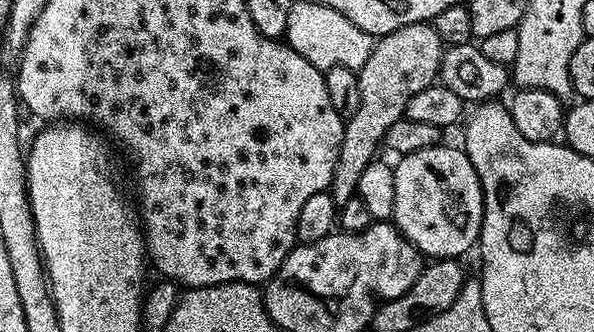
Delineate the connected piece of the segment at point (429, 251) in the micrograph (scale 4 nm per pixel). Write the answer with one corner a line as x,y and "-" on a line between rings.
437,146
434,148
427,148
426,150
418,150
409,156
399,157
395,161
394,167
396,173
394,174
394,210
392,211
392,220
395,223
396,229
409,240
410,243
417,250
420,255
432,260
450,260
453,258
463,257
463,252
468,252
477,247
480,238
480,227
482,226
482,218
484,217
484,191
480,185
480,179
476,173
476,167
470,162
467,151
456,148
444,148
445,146

